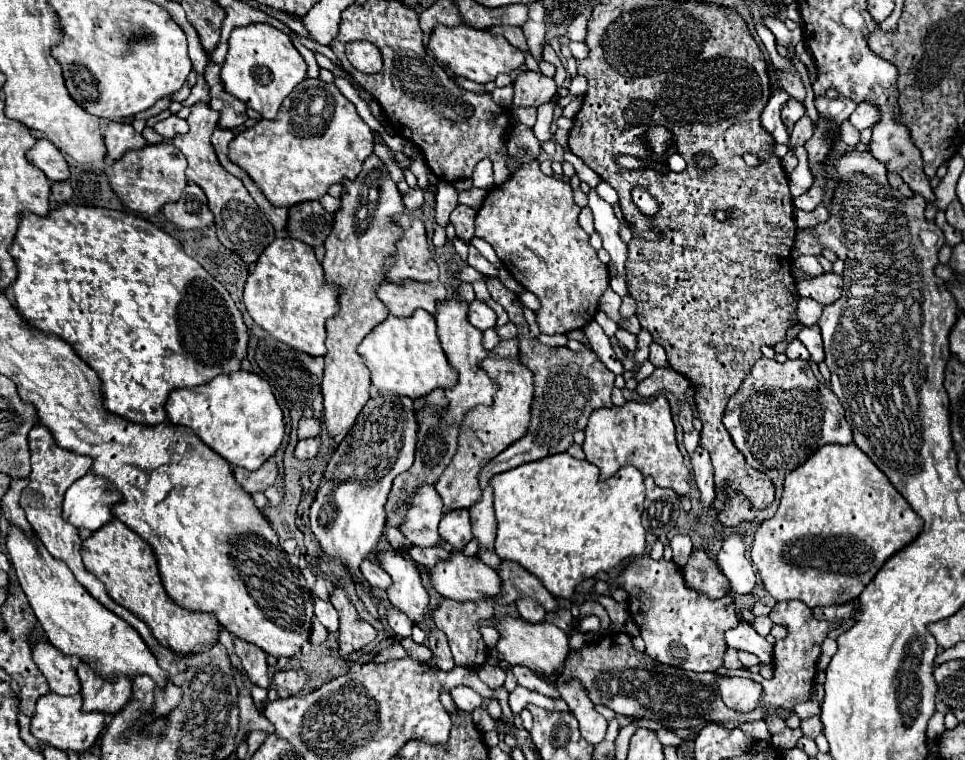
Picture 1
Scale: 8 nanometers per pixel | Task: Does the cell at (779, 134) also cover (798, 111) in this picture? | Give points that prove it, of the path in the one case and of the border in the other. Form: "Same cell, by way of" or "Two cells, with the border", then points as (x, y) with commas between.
Two cells, with the border (790, 130), (788, 130), (786, 128), (786, 125), (782, 122), (781, 109), (782, 106), (791, 97)

